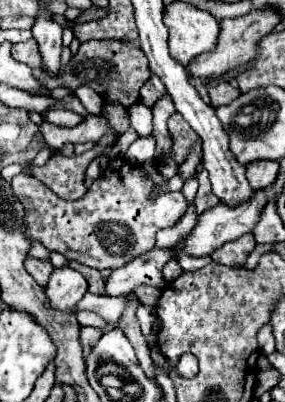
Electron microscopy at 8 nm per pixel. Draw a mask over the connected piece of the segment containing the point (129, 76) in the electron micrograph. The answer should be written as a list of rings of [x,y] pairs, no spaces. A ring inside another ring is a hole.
[[[88,41],[80,45],[78,55],[72,57],[70,65],[64,69],[64,75],[56,79],[48,79],[48,75],[42,75],[40,81],[48,85],[48,89],[58,87],[60,83],[68,83],[68,89],[76,91],[78,87],[86,85],[94,89],[98,95],[106,97],[106,103],[118,103],[122,107],[130,107],[140,101],[140,87],[150,81],[152,71],[148,67],[148,59],[142,53],[142,49],[134,41]],[[106,93],[106,95],[104,95]]]

